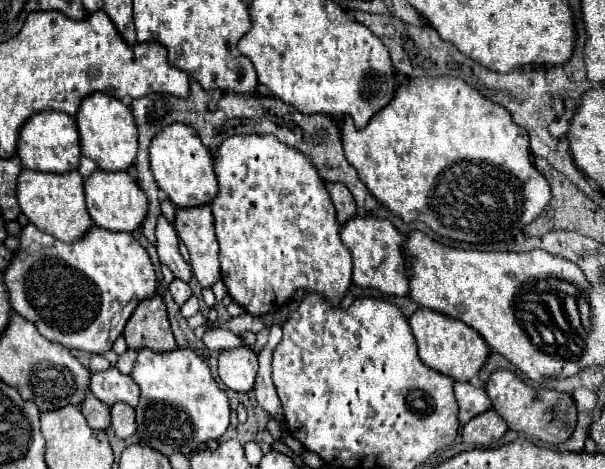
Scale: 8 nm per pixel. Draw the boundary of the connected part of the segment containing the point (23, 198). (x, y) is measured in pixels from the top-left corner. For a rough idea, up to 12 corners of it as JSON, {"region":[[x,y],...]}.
{"region":[[23,170],[21,212],[63,242],[91,230],[83,176]]}

